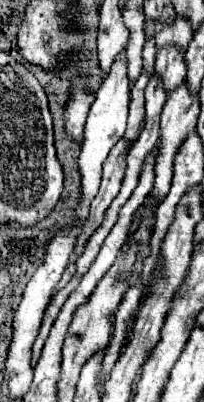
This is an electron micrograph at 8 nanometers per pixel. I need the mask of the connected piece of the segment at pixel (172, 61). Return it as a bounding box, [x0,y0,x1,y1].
[155,44,187,92]

